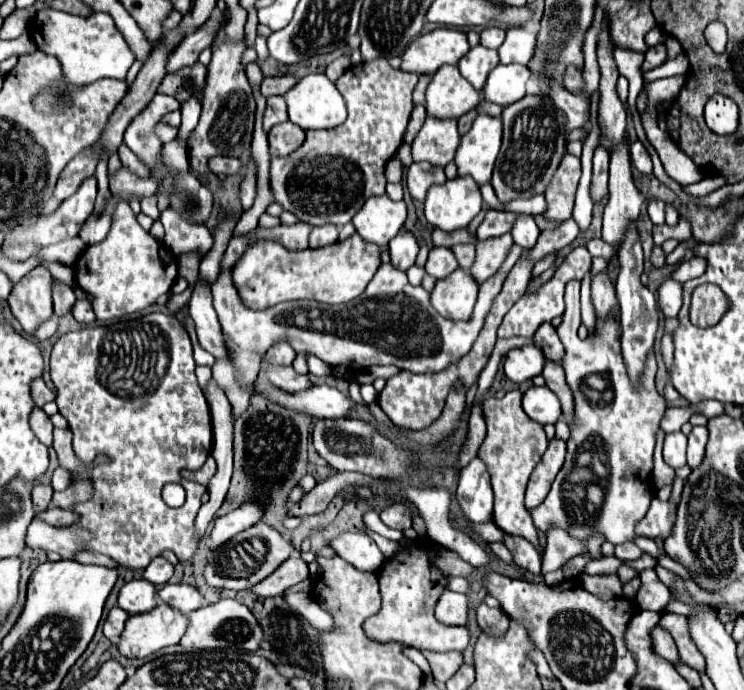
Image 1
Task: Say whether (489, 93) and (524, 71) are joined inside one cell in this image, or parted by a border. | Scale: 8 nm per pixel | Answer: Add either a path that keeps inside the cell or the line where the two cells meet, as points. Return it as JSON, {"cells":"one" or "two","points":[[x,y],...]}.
{"cells":"one","points":[[509,87]]}

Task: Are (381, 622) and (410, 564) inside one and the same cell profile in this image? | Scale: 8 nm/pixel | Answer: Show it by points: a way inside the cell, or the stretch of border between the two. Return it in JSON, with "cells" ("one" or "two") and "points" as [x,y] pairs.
{"cells":"one","points":[[404,606],[415,591]]}

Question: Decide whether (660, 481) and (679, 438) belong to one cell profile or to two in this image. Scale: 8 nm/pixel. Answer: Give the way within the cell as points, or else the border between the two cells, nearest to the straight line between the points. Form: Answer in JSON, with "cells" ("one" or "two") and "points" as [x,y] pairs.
{"cells":"two","points":[[665,435],[665,439],[663,442],[663,458],[664,461],[670,467],[672,467],[672,469],[675,470]]}

